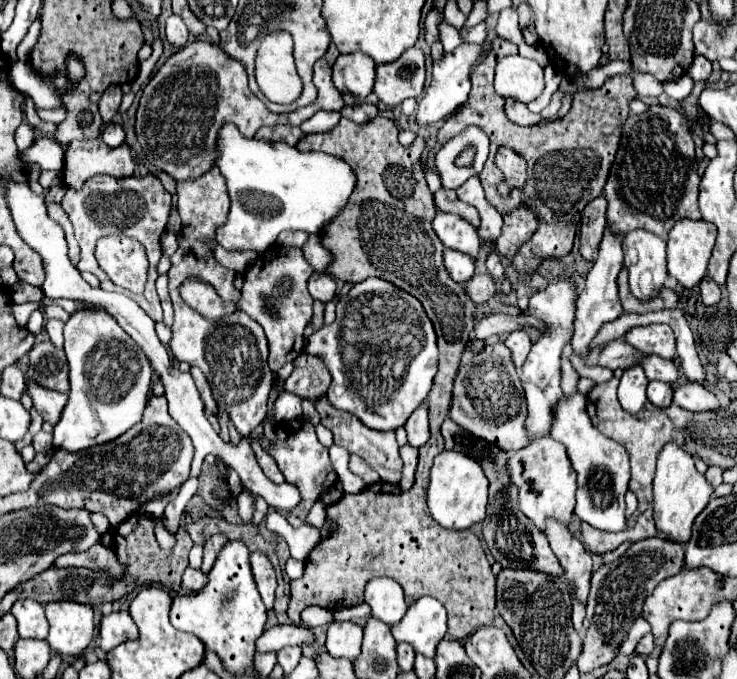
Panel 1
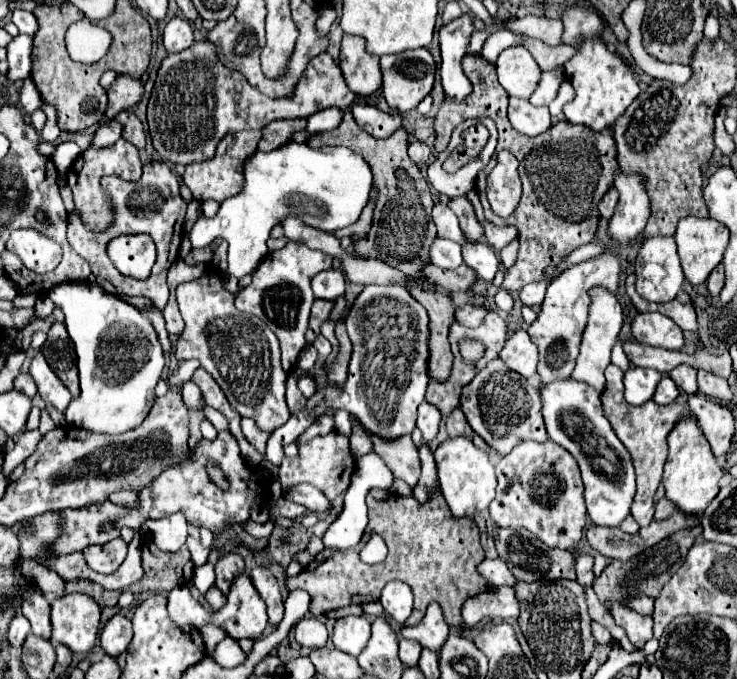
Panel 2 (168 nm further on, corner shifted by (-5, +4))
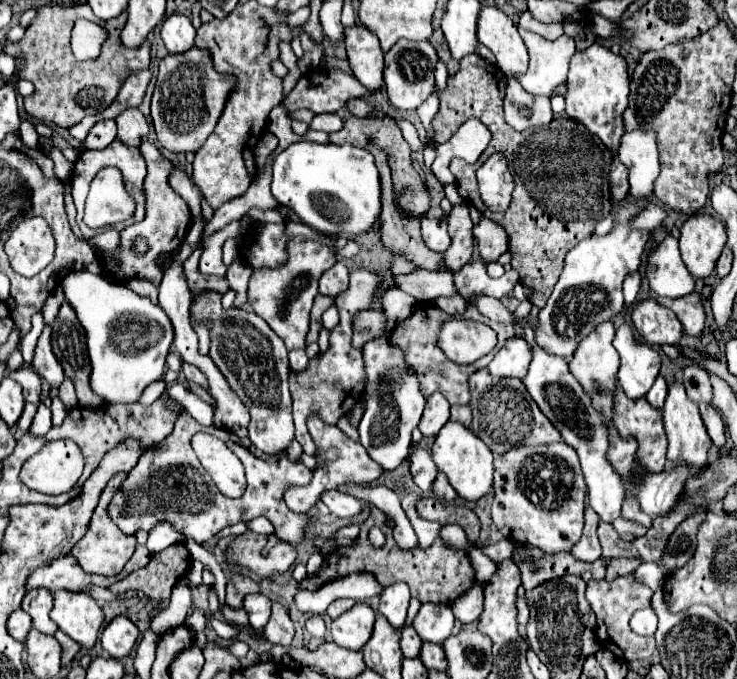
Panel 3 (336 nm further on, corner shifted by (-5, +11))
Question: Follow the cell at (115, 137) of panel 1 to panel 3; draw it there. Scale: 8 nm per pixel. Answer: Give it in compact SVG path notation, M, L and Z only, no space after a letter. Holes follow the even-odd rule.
M108 119L108 121L98 121L98 123L90 129L84 145L86 145L88 149L104 149L104 147L108 147L114 139L116 139L116 121L110 121L110 119Z

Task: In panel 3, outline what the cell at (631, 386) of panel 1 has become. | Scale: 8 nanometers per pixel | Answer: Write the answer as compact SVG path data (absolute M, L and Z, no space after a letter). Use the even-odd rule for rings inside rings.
M624 323L616 331L614 347L620 355L618 381L630 399L644 397L660 371L660 355L648 343L636 339L632 325Z

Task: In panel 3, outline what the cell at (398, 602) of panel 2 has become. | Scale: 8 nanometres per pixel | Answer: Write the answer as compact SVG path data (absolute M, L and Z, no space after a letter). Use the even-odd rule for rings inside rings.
M394 583L390 587L386 587L380 593L380 615L384 615L388 619L388 623L396 629L404 627L406 621L406 609L408 609L408 601L410 601L410 591L408 585L402 583Z

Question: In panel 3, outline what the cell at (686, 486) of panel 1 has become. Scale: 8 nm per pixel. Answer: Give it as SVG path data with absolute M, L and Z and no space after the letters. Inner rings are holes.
M676 381L668 387L662 417L664 417L666 437L668 437L668 461L672 461L672 463L682 463L684 461L686 465L690 465L694 469L694 473L698 469L702 469L702 465L708 463L708 449L712 447L712 441L710 441L710 437L706 437L706 427L702 425L698 405L688 399L686 389L684 389L682 383Z

